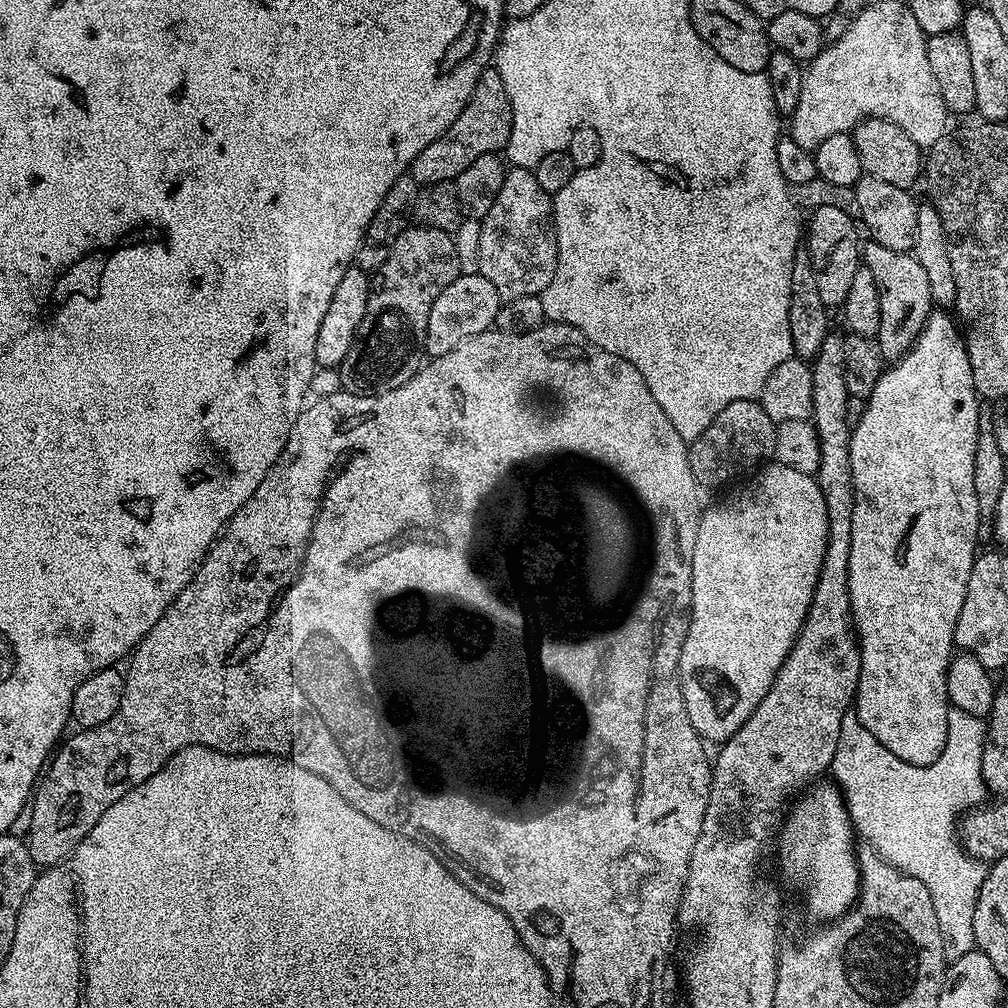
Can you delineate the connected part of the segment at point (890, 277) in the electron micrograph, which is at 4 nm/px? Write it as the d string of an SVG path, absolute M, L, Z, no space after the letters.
M868 242L862 248L862 264L874 274L874 286L878 286L880 299L880 321L878 334L874 338L882 350L882 358L886 362L895 362L903 358L912 344L920 336L928 316L934 310L930 282L918 258L911 252L889 250L886 246Z

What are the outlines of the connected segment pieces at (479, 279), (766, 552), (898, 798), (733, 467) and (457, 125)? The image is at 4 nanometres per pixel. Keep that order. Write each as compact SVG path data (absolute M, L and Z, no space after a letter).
M479 271L456 276L454 282L450 282L450 286L446 286L446 290L442 290L438 298L434 298L434 306L430 306L424 352L429 357L441 356L454 350L462 342L489 331L496 323L501 303L502 297L498 290L494 290L490 278L480 275Z
M768 462L759 469L760 473L737 494L733 500L725 504L716 504L713 508L705 507L698 520L698 538L694 538L693 558L693 600L689 633L682 645L682 658L678 662L678 674L682 678L682 698L686 702L686 710L690 714L690 722L694 730L705 741L723 742L730 739L750 718L750 714L766 698L786 654L794 646L798 634L802 630L802 622L808 613L810 602L814 598L814 586L818 582L818 574L822 570L822 558L828 545L828 519L826 518L826 498L822 498L822 490L815 476L802 474L802 470L793 470L791 466Z
M949 707L948 709L948 747L940 750L940 756L933 764L905 764L900 756L892 756L890 750L886 750L882 746L882 742L878 742L874 738L874 734L870 734L870 730L866 730L866 726L862 726L862 722L855 714L849 714L846 718L842 718L842 734L838 734L838 750L834 754L834 762L830 769L831 779L834 781L840 793L844 795L844 804L848 808L848 816L852 820L852 826L857 837L864 839L863 843L867 847L873 848L883 860L890 862L890 866L894 866L898 870L902 870L906 874L910 874L910 878L918 878L918 882L922 882L922 886L926 886L926 890L930 890L930 898L934 898L934 914L938 914L938 930L942 930L942 938L944 939L944 955L949 961L954 961L962 954L970 954L976 948L976 939L974 938L974 906L978 902L978 894L982 890L982 882L986 875L986 864L983 860L973 858L966 851L959 835L958 835L958 817L967 812L968 809L974 808L985 803L986 789L984 787L984 779L982 778L982 750L984 749L984 738L986 735L986 724L981 717L974 714L966 714L966 710L958 710Z
M759 399L730 402L730 406L711 418L713 420L705 426L704 432L702 428L696 439L688 444L690 470L698 485L724 484L735 478L739 468L759 465L775 453L777 423L762 410Z
M495 67L485 68L484 73L476 80L476 89L468 99L468 105L454 118L454 126L446 130L418 158L412 160L410 175L417 184L447 184L454 182L474 162L474 158L482 158L482 154L499 153L507 149L512 125L512 111L510 98L506 98L506 86L502 86L502 78L497 74Z

